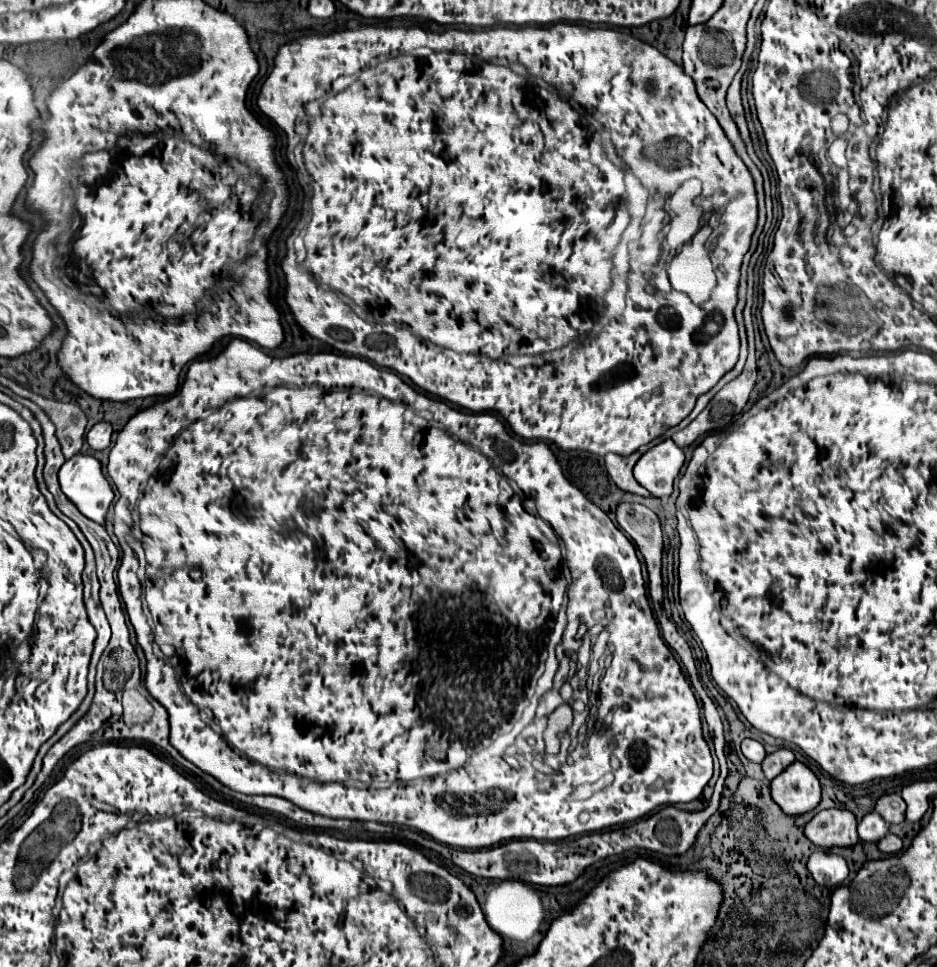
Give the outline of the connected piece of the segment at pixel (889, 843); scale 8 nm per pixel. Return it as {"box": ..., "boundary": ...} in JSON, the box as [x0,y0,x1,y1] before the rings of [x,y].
{"box":[879,834,903,854],"boundary":[[[887,834],[881,842],[879,842],[879,850],[885,854],[897,854],[903,850],[903,840],[897,838],[895,834]]]}

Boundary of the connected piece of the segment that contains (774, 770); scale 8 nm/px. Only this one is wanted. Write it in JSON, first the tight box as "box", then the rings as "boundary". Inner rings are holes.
{"box":[763,748,795,780],"boundary":[[[781,748],[781,750],[773,752],[773,754],[769,754],[769,756],[763,760],[765,778],[767,778],[767,780],[777,778],[777,776],[779,776],[789,764],[793,764],[793,762],[795,762],[795,756],[793,756],[793,752],[787,750],[787,748]]]}

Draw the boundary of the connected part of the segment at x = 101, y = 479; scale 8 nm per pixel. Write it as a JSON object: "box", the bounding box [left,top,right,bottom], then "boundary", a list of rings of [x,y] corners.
{"box":[59,454,113,524],"boundary":[[[75,454],[65,460],[59,470],[59,484],[63,494],[79,508],[79,512],[97,524],[105,522],[113,500],[113,490],[101,472],[97,458],[89,454]]]}

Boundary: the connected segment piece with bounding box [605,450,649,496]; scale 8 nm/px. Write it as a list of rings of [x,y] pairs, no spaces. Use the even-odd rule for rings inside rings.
[[[639,450],[631,456],[619,456],[619,454],[607,454],[605,456],[605,468],[609,472],[609,476],[613,478],[613,482],[625,490],[625,492],[633,492],[639,496],[649,496],[649,492],[633,478],[633,466],[639,458]]]

